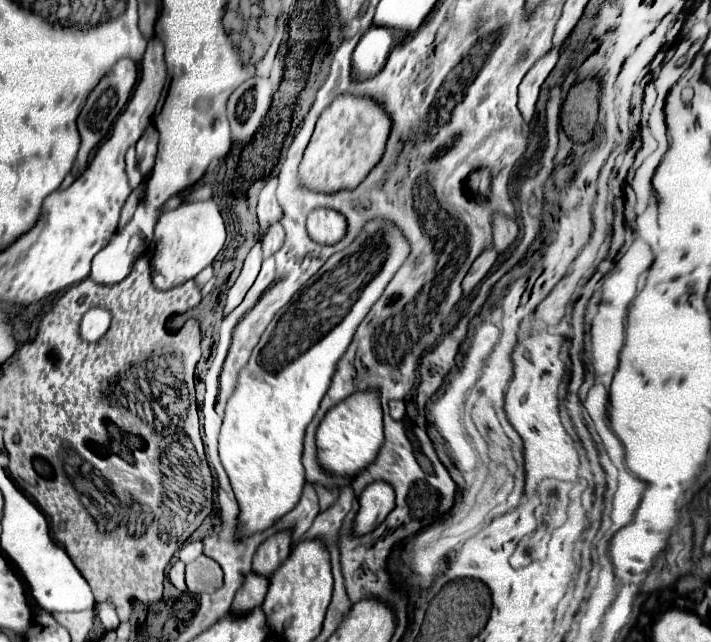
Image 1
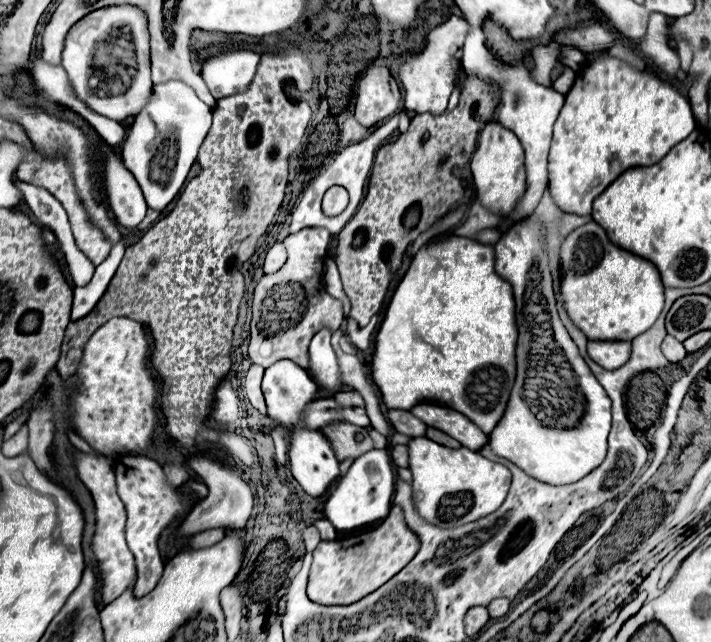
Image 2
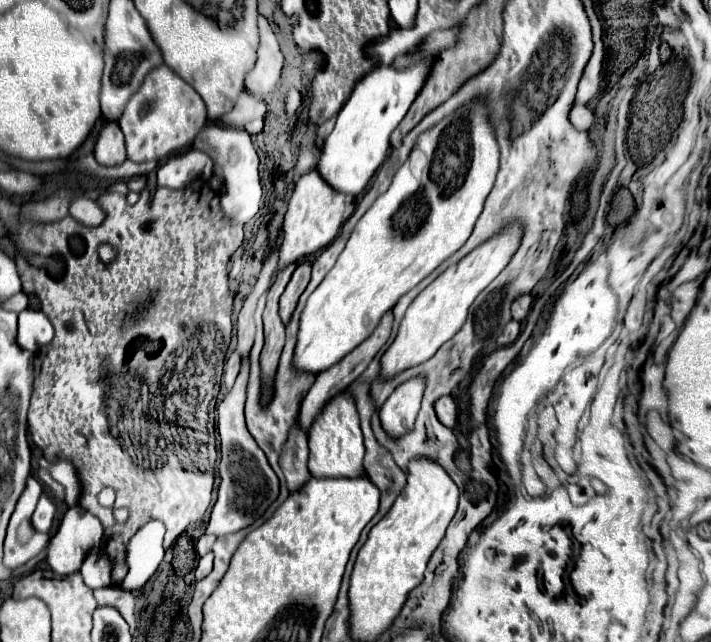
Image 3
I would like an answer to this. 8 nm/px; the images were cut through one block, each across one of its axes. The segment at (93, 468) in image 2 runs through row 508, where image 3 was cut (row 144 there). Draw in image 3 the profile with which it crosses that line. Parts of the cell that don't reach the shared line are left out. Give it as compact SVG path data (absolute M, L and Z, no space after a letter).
M108 122L102 128L96 148L94 148L94 158L102 166L118 166L128 158L126 146L124 146L124 136L116 122Z

